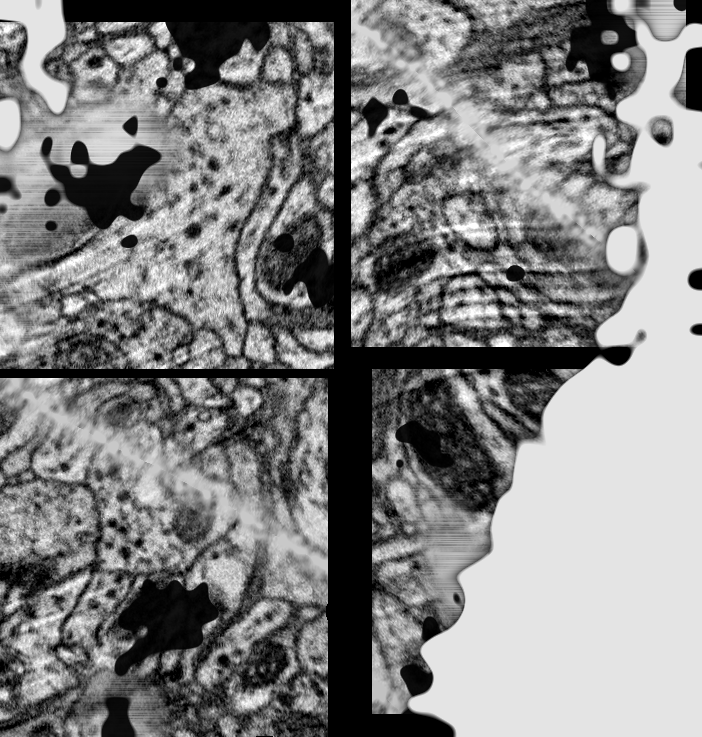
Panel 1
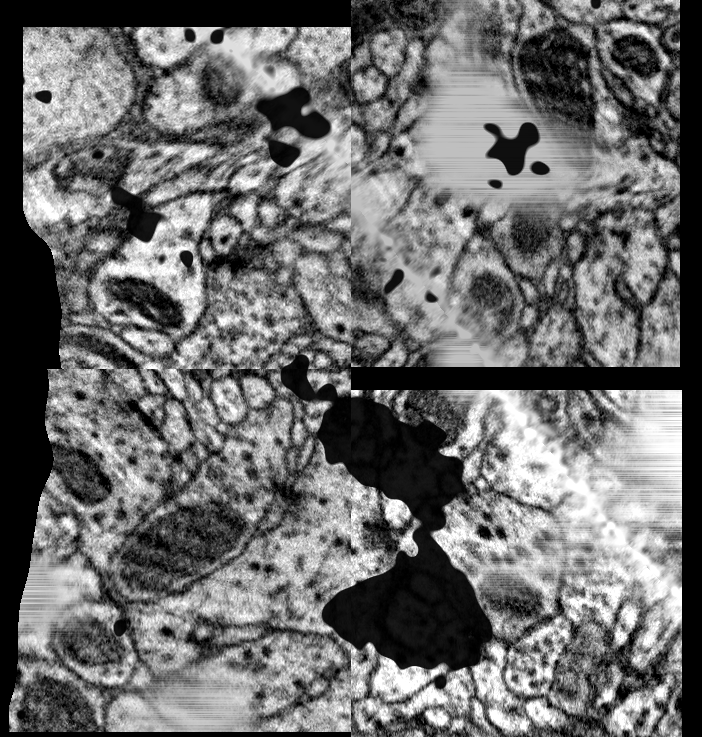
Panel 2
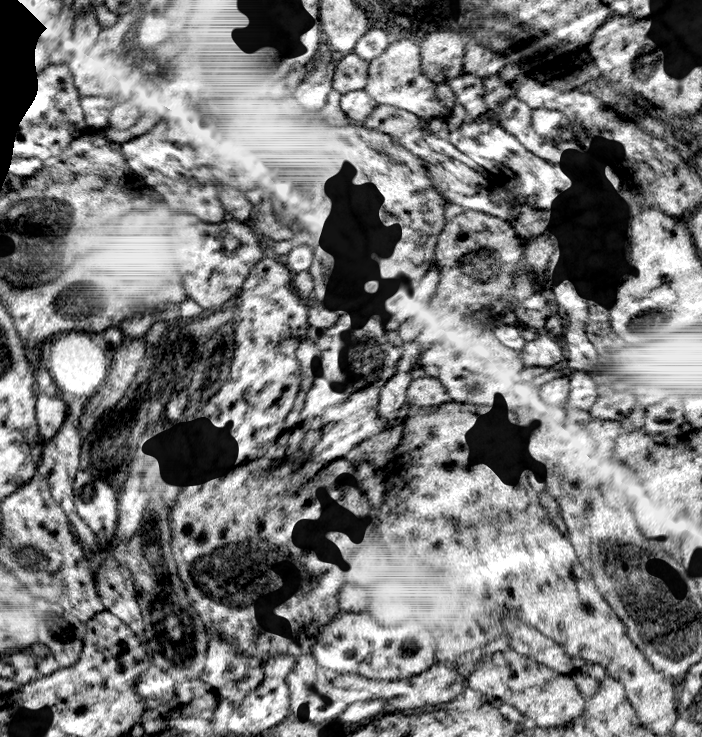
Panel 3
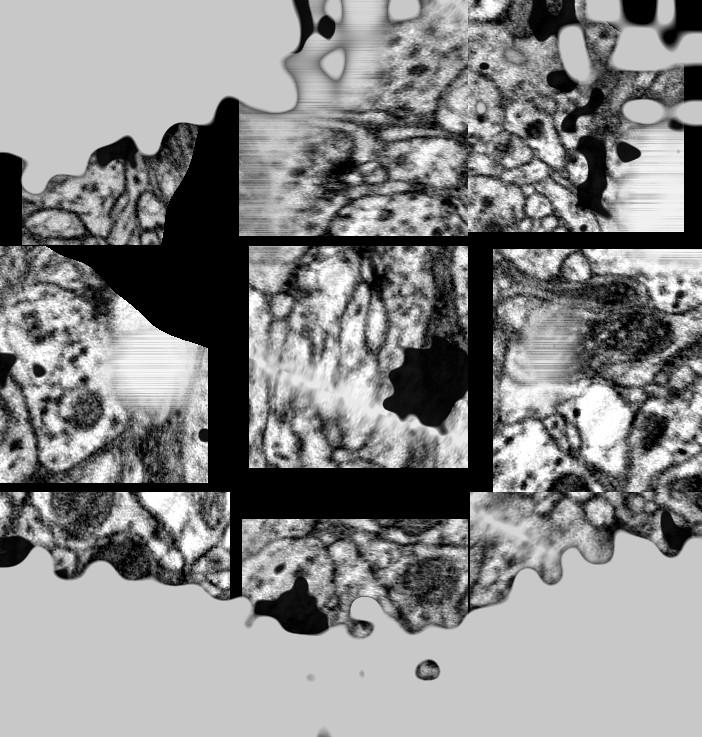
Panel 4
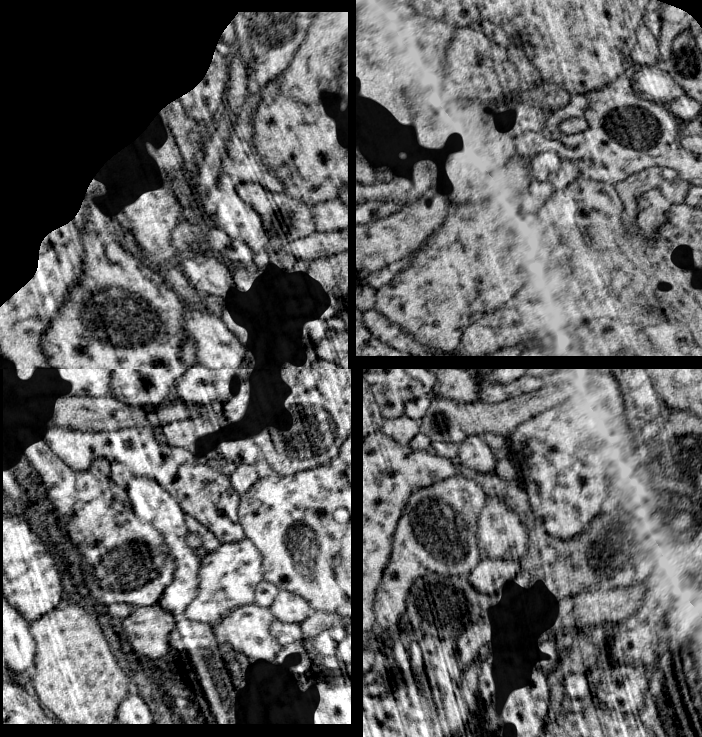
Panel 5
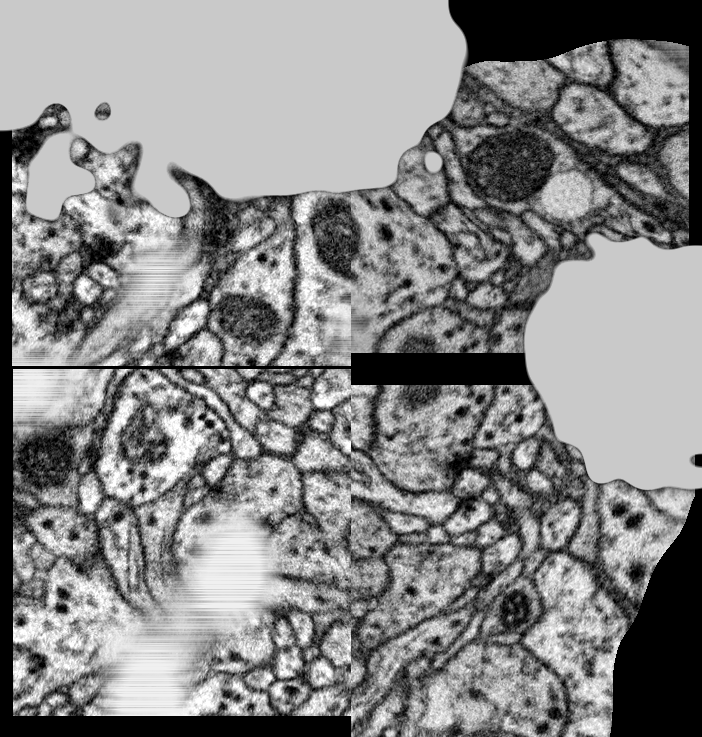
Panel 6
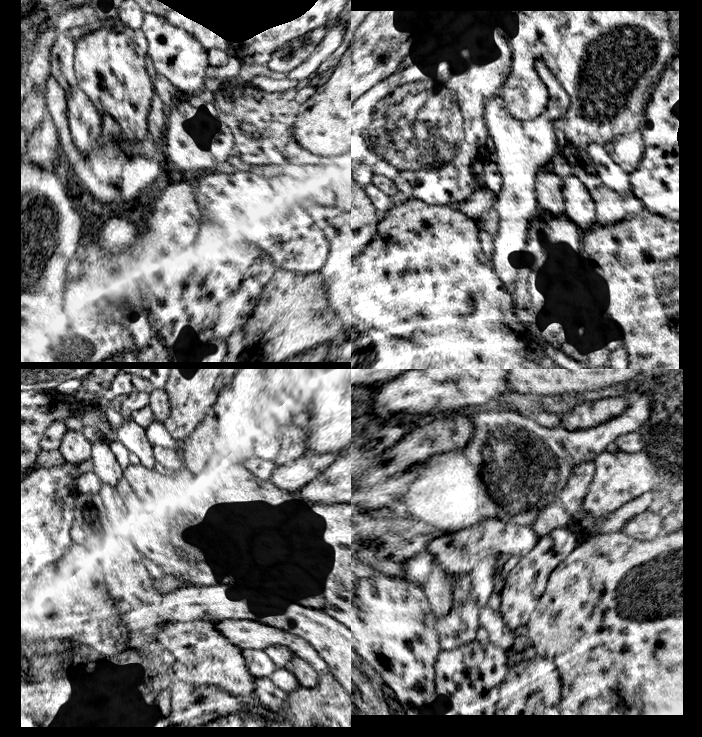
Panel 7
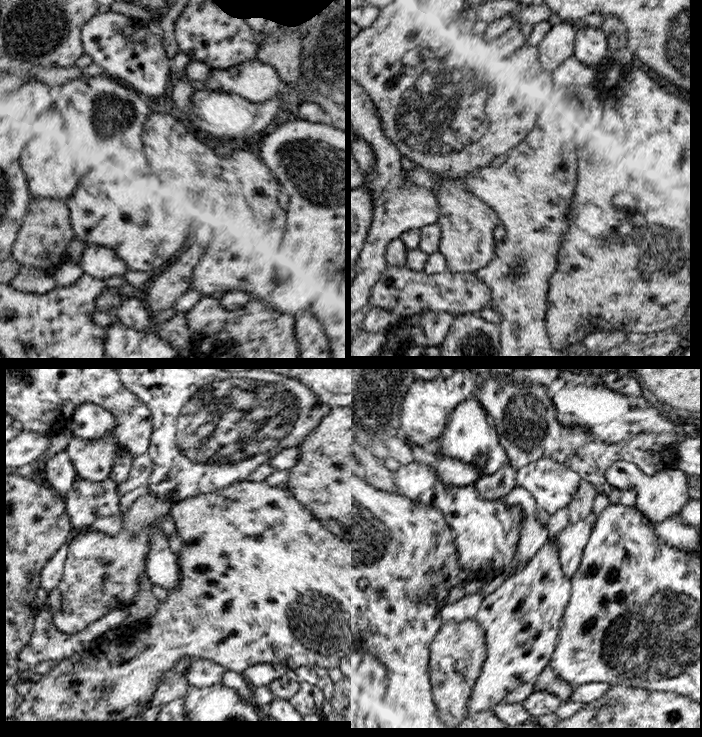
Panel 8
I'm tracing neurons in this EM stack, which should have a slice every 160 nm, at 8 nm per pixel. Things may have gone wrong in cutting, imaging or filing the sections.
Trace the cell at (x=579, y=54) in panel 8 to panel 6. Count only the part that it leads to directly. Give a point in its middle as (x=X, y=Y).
(x=557, y=526)

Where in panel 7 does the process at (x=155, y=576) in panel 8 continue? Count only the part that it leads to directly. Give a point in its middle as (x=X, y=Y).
(x=517, y=146)

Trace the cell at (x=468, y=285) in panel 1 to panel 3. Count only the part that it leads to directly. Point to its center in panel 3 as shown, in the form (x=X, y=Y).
(x=541, y=353)

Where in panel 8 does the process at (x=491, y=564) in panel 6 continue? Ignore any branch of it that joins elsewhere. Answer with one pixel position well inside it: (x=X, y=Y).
(x=558, y=45)

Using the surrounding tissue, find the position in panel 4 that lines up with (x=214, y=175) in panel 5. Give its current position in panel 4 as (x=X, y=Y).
(x=539, y=83)

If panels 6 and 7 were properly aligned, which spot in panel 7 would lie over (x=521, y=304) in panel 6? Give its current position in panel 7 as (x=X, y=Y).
(x=465, y=651)

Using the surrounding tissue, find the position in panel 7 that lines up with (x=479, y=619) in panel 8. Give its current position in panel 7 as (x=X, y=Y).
(x=510, y=675)

